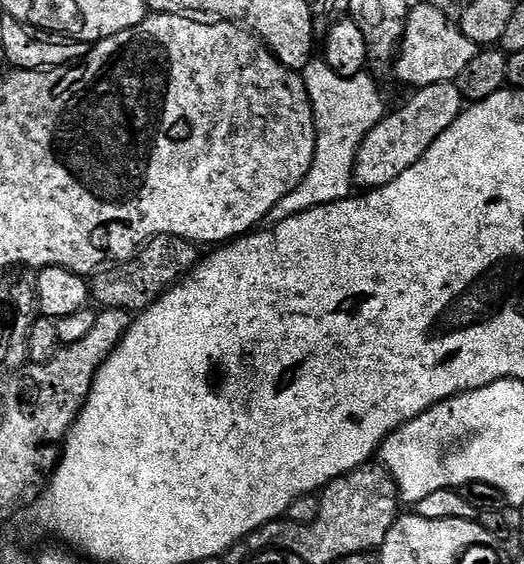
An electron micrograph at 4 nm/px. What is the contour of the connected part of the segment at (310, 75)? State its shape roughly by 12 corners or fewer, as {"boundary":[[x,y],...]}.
{"boundary":[[312,60],[313,164],[267,226],[352,197],[389,110],[376,79]]}

